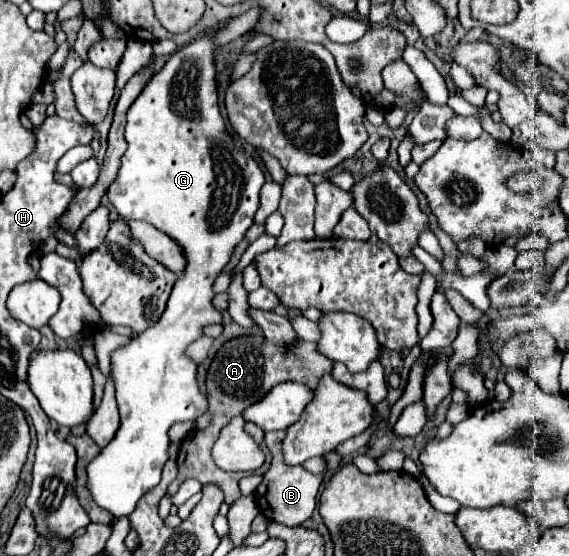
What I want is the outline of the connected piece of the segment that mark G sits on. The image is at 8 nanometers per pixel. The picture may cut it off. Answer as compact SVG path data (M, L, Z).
M207 31L201 39L181 47L167 63L161 71L157 71L151 79L149 79L149 85L143 87L141 95L133 101L133 105L129 107L127 111L127 125L125 125L125 141L127 141L127 151L125 155L121 157L121 167L117 171L117 179L109 185L109 191L107 191L107 201L109 205L115 209L115 213L129 221L129 219L141 219L141 221L147 221L149 225L157 227L159 231L167 233L173 241L177 241L177 245L181 245L181 249L185 251L185 271L183 275L177 279L177 283L173 285L173 291L171 291L171 297L169 297L169 303L167 303L167 309L163 311L161 319L157 325L149 327L147 331L139 333L137 337L131 337L131 341L125 345L125 347L119 347L111 353L111 379L115 383L115 397L117 397L117 403L119 403L119 413L121 413L121 427L115 435L115 439L101 451L101 455L97 455L89 467L87 467L87 487L95 499L95 503L103 509L107 509L115 519L119 517L127 517L133 513L137 501L143 497L143 493L147 493L149 489L153 489L159 481L161 481L161 469L167 461L167 447L169 447L169 437L167 437L167 431L173 423L179 423L179 421L193 421L197 419L199 415L203 415L207 411L207 395L201 393L199 385L197 385L197 363L193 359L189 359L185 355L185 349L189 343L193 343L195 339L199 339L203 335L203 327L207 325L213 325L213 323L221 323L223 321L223 313L219 309L213 307L213 297L215 297L215 291L213 291L213 283L217 279L217 275L223 271L223 267L229 263L231 255L233 255L233 249L235 245L245 237L245 231L253 225L253 215L259 207L259 189L263 187L265 183L265 173L261 169L261 165L245 155L233 141L233 137L227 133L227 127L225 127L225 121L221 117L221 111L219 111L219 101L217 101L217 67L215 67L215 53L217 53L219 45L215 43L215 31Z

